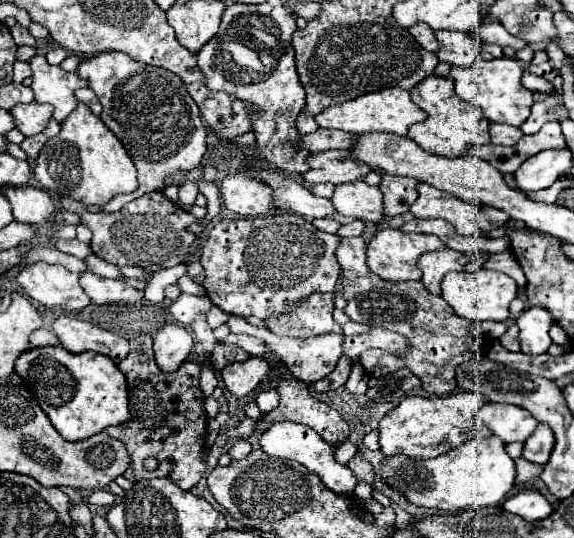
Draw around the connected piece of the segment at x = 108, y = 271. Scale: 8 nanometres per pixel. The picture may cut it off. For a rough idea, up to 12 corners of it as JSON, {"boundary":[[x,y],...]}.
{"boundary":[[95,255],[87,257],[93,273],[103,277],[121,275],[117,265],[105,263]]}

